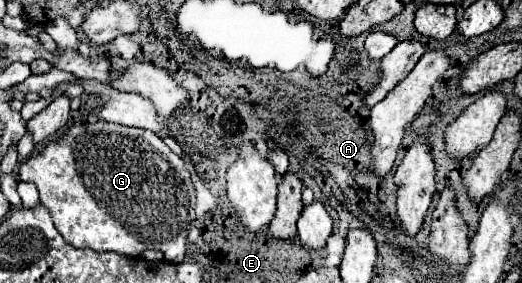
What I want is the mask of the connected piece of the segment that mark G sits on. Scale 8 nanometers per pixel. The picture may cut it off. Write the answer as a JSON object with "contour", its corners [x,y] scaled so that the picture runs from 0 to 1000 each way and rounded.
{"contour":[[[201,428],[140,442],[125,477],[94,498],[71,548],[40,576],[36,633],[71,654],[79,717],[132,866],[216,887],[243,908],[262,908],[278,880],[301,880],[328,929],[351,922],[358,823],[374,774],[374,661],[354,569],[297,470]]]}

